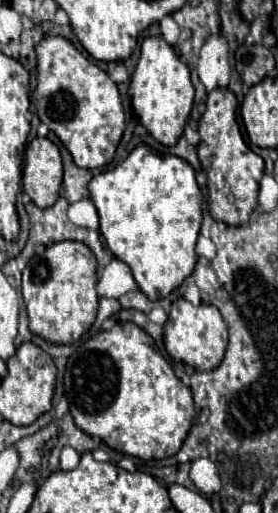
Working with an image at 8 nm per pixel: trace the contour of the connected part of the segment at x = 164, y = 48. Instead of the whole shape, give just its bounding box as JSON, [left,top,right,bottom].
[130,36,194,146]

